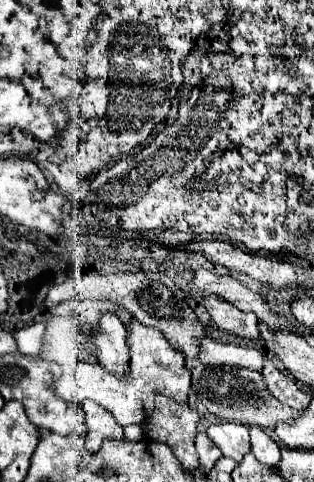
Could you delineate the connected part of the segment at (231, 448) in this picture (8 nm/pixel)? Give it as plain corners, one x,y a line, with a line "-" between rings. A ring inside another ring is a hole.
226,422
226,424
212,424
206,434
218,448
222,450
224,456
234,458
236,462
242,462
242,458
251,452
250,436
248,436
248,426
236,424
236,422

